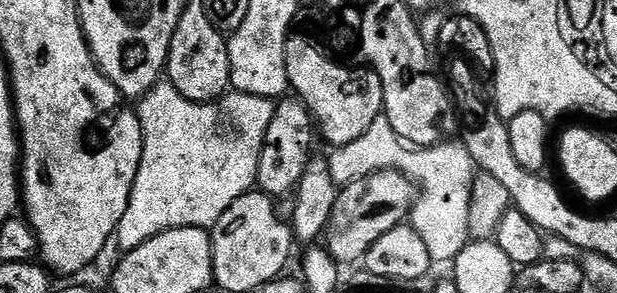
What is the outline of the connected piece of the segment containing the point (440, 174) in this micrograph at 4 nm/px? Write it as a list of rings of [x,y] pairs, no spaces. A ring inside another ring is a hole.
[[[379,116],[371,124],[366,134],[360,135],[359,139],[349,146],[343,146],[328,154],[327,160],[331,179],[335,179],[338,187],[349,185],[352,181],[358,181],[364,177],[370,177],[372,173],[383,173],[392,171],[401,173],[404,177],[414,182],[419,192],[416,194],[413,208],[411,210],[411,224],[415,231],[419,231],[419,239],[427,246],[434,263],[452,263],[463,251],[463,247],[469,244],[471,236],[468,227],[468,215],[471,210],[472,185],[475,178],[475,166],[471,155],[467,155],[464,144],[449,145],[453,143],[442,143],[432,147],[410,147],[400,137],[395,135],[391,123],[385,116]]]

